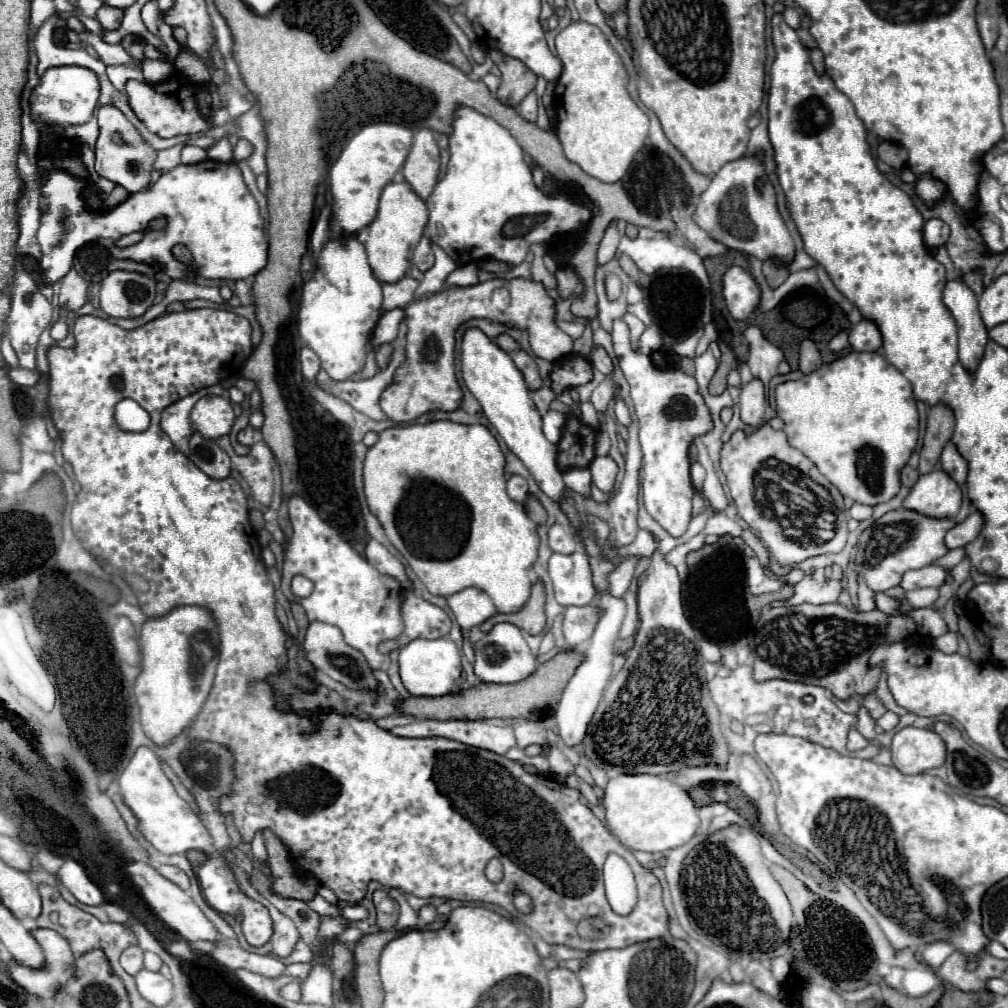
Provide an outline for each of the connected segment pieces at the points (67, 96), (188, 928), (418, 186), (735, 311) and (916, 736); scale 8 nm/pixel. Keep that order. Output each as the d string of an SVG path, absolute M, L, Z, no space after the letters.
M53 67L43 73L39 85L31 93L31 117L43 121L51 127L63 125L83 125L91 119L99 97L99 79L91 69L85 67Z
M133 863L133 865L127 865L125 867L125 873L131 877L131 883L135 883L135 887L139 889L141 897L147 901L147 905L153 909L153 913L165 921L171 929L175 929L181 937L185 937L187 941L209 941L209 943L215 943L221 935L217 933L215 925L207 919L207 915L199 909L199 905L181 889L177 887L175 883L167 881L163 875L159 875L153 867L145 865L145 863Z
M421 129L415 135L411 153L403 167L403 179L425 201L437 183L439 175L439 145L429 129Z
M733 265L725 271L721 279L721 287L729 315L737 321L745 321L759 303L761 291L757 291L757 281L741 279L741 267Z
M905 727L891 743L893 765L903 775L917 775L945 763L945 743L933 729Z

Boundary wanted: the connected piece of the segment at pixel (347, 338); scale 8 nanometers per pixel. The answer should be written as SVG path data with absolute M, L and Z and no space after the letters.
M357 237L329 241L319 253L313 277L303 285L296 327L302 344L317 353L331 379L347 381L363 369L369 333L381 317L381 301L381 283L369 269L363 243Z

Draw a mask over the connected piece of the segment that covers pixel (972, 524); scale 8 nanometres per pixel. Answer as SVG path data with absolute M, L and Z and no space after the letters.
M973 511L963 523L959 523L947 531L945 547L947 549L965 547L967 543L971 543L977 537L977 533L981 531L981 525L983 525L983 515L979 511Z

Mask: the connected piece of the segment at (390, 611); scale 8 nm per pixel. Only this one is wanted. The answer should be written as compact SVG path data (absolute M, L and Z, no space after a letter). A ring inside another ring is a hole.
M293 495L287 501L289 507L289 521L293 525L293 537L289 541L285 563L283 563L283 577L281 589L289 601L301 603L309 621L323 621L341 629L343 637L347 637L347 645L355 647L363 653L371 669L389 669L389 657L377 651L377 645L387 639L395 639L403 631L401 619L401 591L399 581L377 573L373 565L361 557L337 529L333 529L327 521L323 521L301 495ZM305 575L315 583L315 589L309 597L299 599L291 593L291 577Z

